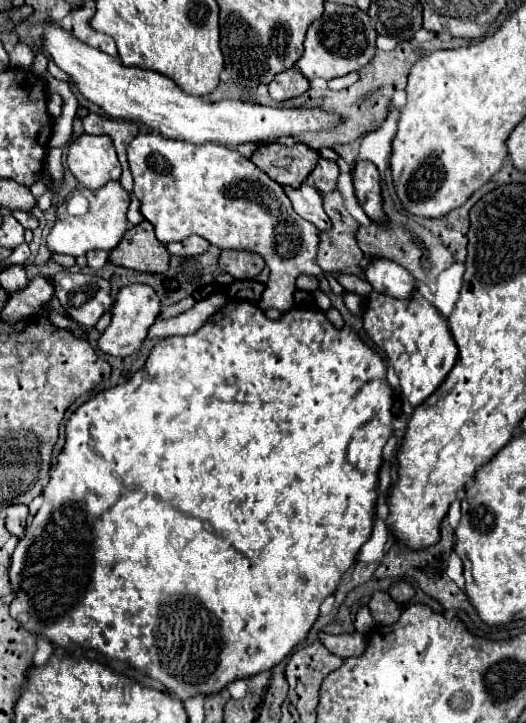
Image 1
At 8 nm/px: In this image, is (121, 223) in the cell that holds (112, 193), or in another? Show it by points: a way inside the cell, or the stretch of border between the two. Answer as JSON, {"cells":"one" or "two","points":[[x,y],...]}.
{"cells":"one","points":[[114,208]]}

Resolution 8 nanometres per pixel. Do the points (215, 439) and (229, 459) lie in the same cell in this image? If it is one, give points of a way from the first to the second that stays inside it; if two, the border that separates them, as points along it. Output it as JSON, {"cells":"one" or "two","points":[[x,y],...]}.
{"cells":"one","points":[[218,449]]}

